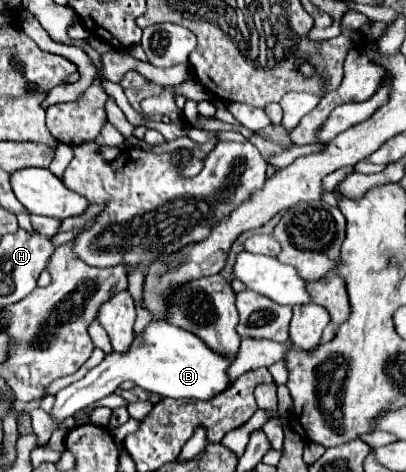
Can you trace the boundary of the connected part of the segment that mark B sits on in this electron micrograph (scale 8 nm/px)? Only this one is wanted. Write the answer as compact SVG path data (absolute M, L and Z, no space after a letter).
M151 320L143 332L135 334L127 354L117 352L107 354L105 360L93 370L89 370L85 378L57 392L57 402L51 414L57 420L65 420L75 412L79 412L81 408L87 408L89 404L113 394L125 380L131 380L137 386L155 392L159 396L209 400L211 396L223 392L229 386L229 378L225 374L229 364L231 360L209 350L195 334L171 326L165 320Z

